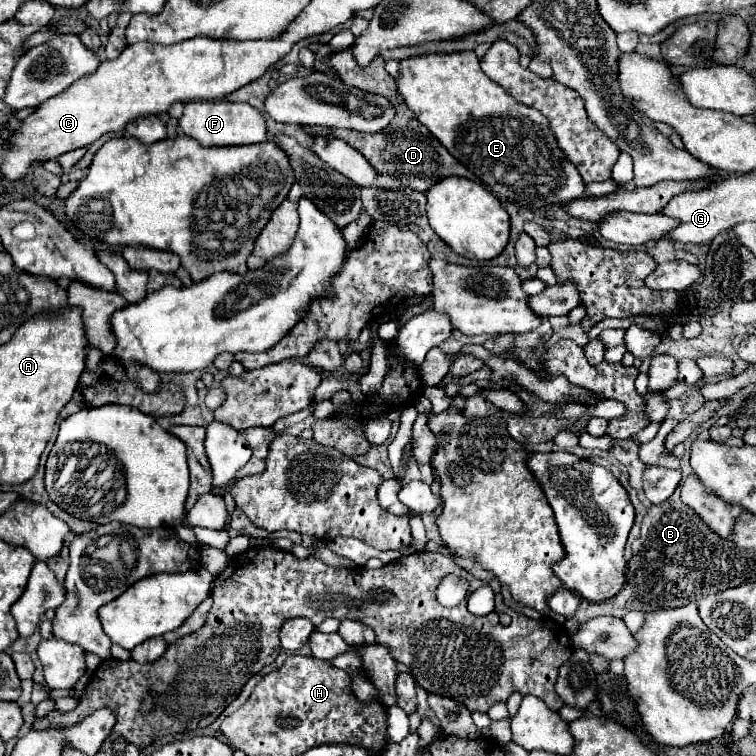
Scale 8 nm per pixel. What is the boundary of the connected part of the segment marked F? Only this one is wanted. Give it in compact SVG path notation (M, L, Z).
M188 101L184 105L184 115L178 119L184 135L196 139L204 147L222 145L250 145L262 143L266 139L266 119L264 115L248 103L232 101Z

